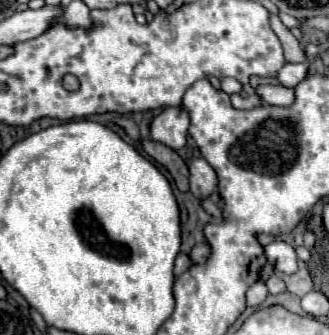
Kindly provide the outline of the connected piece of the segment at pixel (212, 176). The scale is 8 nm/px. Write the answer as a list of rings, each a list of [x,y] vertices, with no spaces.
[[[198,157],[190,163],[190,191],[194,197],[204,199],[216,187],[216,173],[206,159]]]

